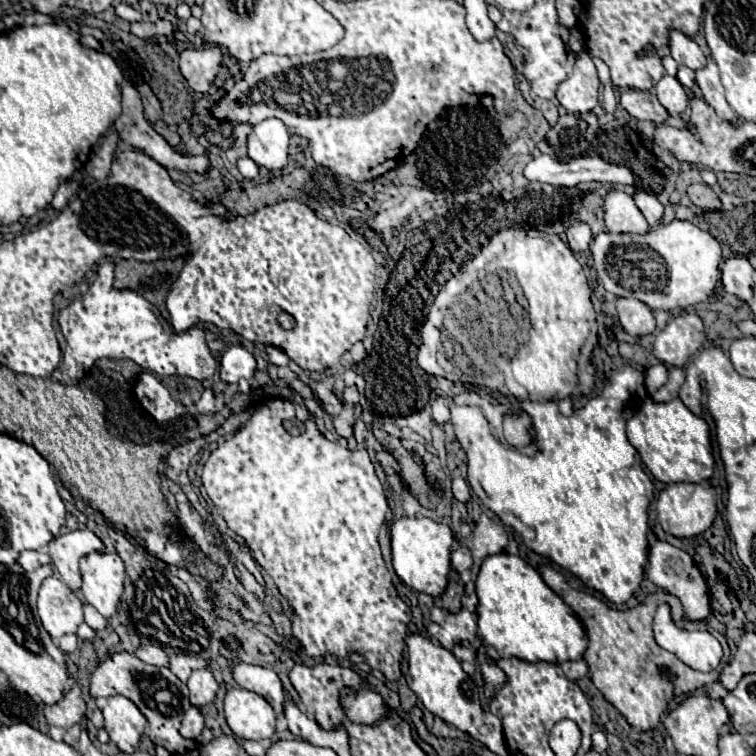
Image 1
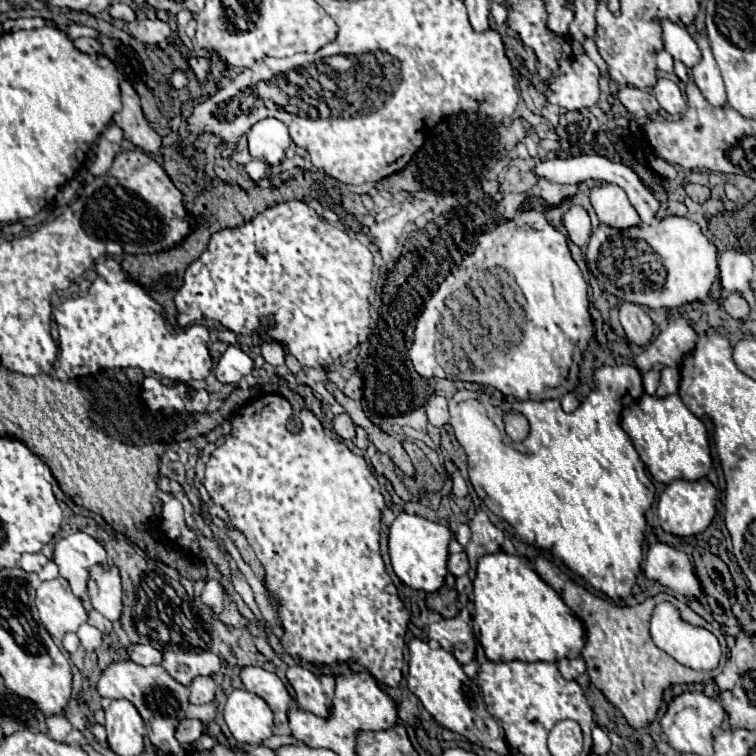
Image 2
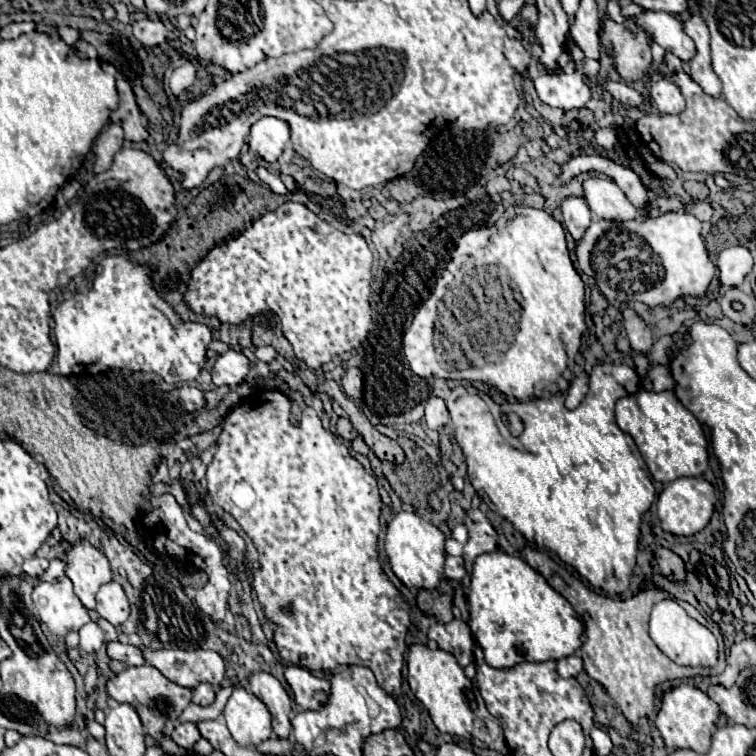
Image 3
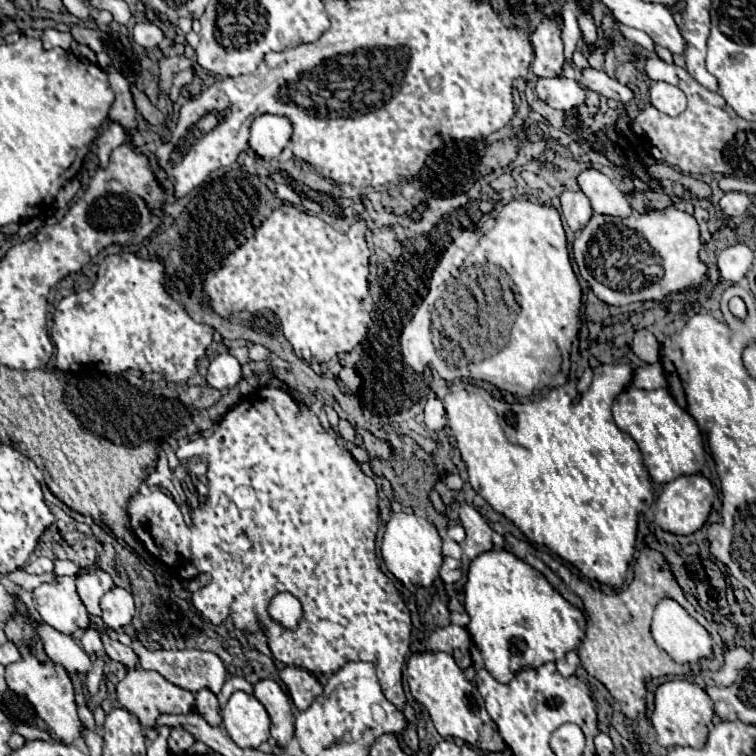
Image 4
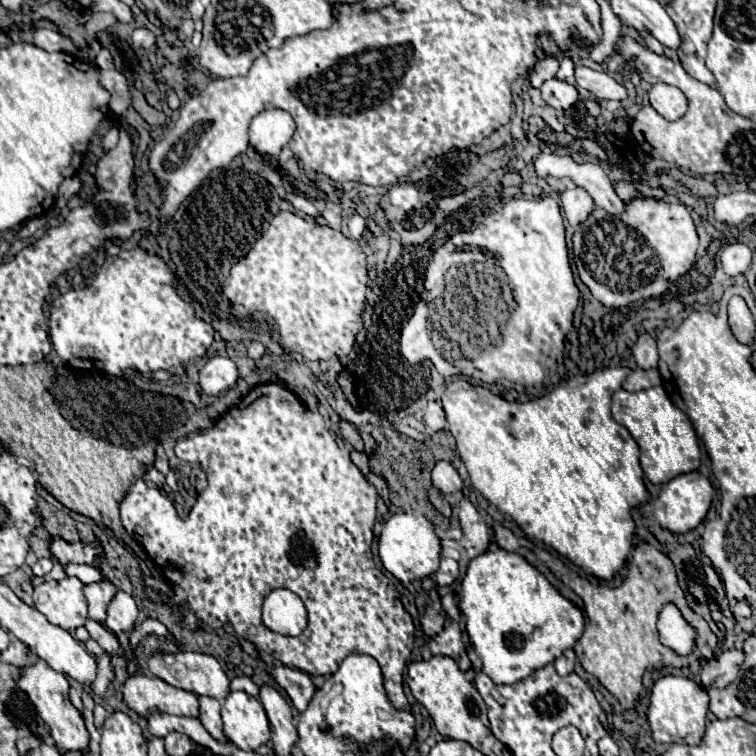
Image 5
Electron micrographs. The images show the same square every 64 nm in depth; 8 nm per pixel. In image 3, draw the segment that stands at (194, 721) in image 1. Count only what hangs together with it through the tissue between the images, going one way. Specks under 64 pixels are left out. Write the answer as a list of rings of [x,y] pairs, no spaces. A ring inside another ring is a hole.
[[[184,722],[184,724],[178,724],[174,728],[172,740],[182,748],[192,748],[200,740],[200,732],[198,732],[194,722]]]

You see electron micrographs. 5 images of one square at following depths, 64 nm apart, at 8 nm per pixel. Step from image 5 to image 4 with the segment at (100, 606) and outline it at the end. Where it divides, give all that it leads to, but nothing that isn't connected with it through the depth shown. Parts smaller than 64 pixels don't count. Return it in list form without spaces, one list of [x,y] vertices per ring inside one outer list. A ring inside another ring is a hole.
[[[96,564],[90,568],[82,568],[74,578],[76,578],[78,596],[84,602],[86,610],[92,616],[100,616],[100,598],[104,592],[114,588],[110,574]]]

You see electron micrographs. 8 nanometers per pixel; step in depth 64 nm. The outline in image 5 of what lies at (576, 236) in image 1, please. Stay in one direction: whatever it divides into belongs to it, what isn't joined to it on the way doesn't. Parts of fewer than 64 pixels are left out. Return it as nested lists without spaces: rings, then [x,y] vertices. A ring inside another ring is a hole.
[[[572,188],[572,190],[562,192],[560,206],[562,206],[562,212],[568,218],[570,226],[574,226],[574,228],[580,226],[590,216],[590,212],[594,210],[592,198],[582,188]]]

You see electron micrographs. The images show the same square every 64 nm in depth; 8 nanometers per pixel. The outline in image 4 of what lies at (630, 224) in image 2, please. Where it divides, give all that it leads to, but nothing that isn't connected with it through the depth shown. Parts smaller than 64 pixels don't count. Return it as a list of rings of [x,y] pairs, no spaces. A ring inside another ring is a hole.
[[[584,170],[578,176],[578,184],[580,184],[580,190],[588,196],[592,210],[596,214],[620,216],[620,218],[626,218],[632,214],[632,206],[628,198],[602,172]]]

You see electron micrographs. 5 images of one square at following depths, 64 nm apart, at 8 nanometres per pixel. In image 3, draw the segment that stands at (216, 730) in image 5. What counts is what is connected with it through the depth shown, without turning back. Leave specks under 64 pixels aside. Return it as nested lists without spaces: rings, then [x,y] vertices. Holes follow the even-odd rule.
[[[198,684],[196,688],[192,688],[192,702],[200,704],[200,706],[208,706],[214,702],[214,688],[212,684]]]

